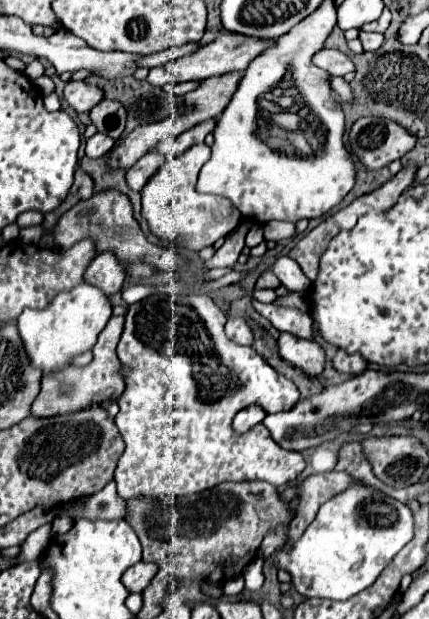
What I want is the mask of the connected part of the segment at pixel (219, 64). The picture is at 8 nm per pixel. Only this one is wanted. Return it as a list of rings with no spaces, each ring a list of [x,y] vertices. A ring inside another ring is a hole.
[[[222,34],[220,38],[216,38],[214,42],[200,46],[194,54],[172,60],[164,66],[156,66],[150,70],[148,82],[154,86],[166,86],[170,82],[188,82],[188,80],[206,80],[210,76],[220,76],[220,74],[228,74],[228,72],[242,72],[246,70],[246,66],[258,56],[262,54],[262,50],[274,46],[276,40],[270,38],[270,42],[262,42],[262,38],[246,38],[244,34]]]

